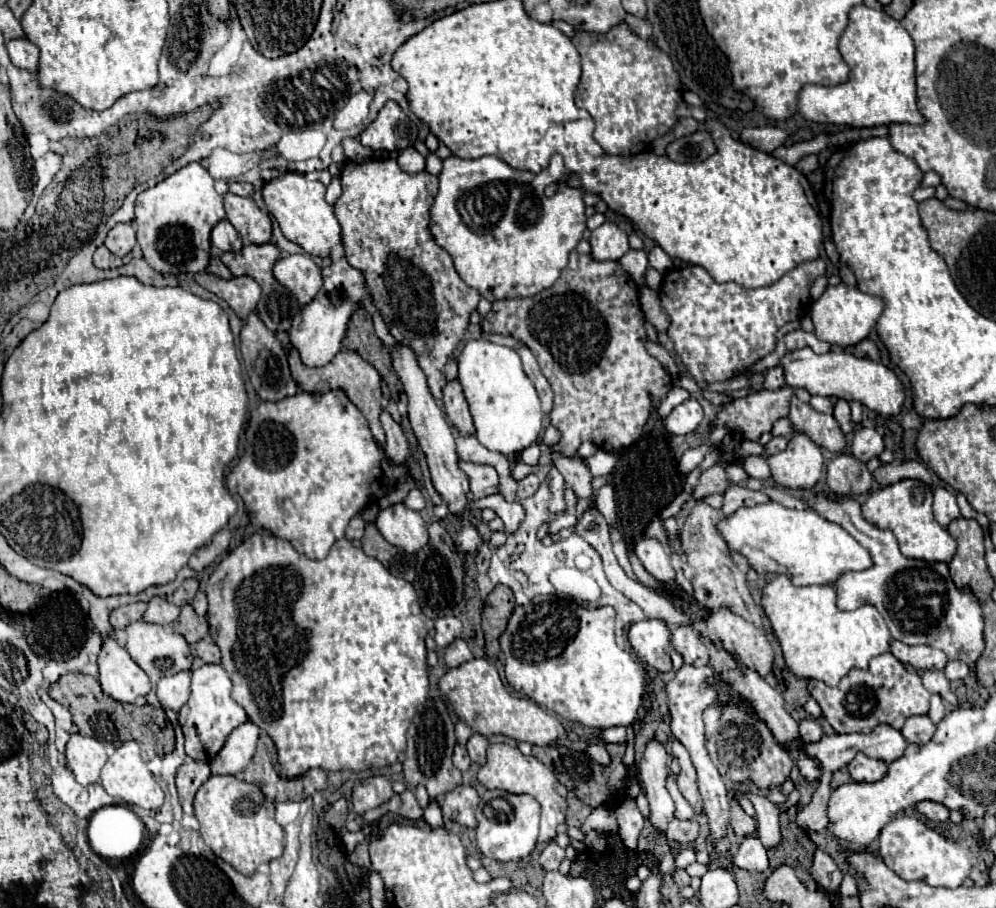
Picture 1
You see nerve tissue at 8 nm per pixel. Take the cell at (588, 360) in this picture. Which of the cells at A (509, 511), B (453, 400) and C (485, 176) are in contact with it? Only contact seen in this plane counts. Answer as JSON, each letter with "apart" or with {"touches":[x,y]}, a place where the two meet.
{"A":"apart","B":"apart","C":{"touches":[543,289]}}

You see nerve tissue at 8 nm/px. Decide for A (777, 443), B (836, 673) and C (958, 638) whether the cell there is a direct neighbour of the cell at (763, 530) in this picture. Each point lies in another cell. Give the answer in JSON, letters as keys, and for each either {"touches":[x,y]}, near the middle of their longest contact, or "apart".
{"A":"apart","B":{"touches":[803,585]},"C":{"touches":[851,536]}}

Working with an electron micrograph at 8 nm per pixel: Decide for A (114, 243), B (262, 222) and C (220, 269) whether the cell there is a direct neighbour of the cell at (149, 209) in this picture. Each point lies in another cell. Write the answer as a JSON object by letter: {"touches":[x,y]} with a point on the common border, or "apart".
{"A":{"touches":[135,231]},"B":{"touches":[223,206]},"C":{"touches":[209,261]}}

